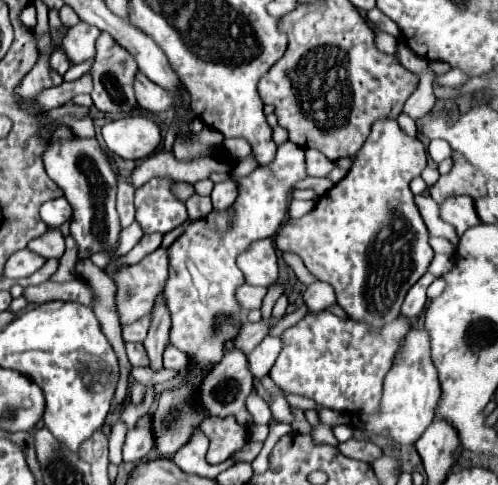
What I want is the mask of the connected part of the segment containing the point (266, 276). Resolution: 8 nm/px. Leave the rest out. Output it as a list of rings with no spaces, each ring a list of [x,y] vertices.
[[[265,238],[253,242],[237,258],[237,266],[245,274],[247,284],[269,288],[277,280],[277,256],[273,248],[273,240]]]

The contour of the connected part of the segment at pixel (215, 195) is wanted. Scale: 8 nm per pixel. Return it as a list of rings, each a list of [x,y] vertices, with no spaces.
[[[233,180],[215,184],[215,188],[211,192],[213,210],[225,210],[225,208],[229,208],[235,202],[235,198],[237,198],[237,186],[235,186]]]

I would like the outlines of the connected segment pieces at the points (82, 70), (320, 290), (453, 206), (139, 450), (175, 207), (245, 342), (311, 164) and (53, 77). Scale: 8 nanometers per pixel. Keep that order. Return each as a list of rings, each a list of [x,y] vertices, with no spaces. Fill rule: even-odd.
[[[83,62],[83,64],[73,64],[71,68],[69,68],[69,72],[63,76],[65,80],[77,80],[77,78],[81,78],[83,74],[87,74],[91,70],[91,62]]]
[[[315,282],[315,284],[311,284],[307,288],[307,292],[303,294],[303,298],[305,298],[305,304],[309,306],[311,312],[323,312],[323,310],[331,308],[333,304],[337,304],[335,290],[327,282]]]
[[[453,196],[453,198],[443,200],[439,204],[439,214],[441,214],[441,220],[445,220],[451,226],[455,226],[459,236],[467,228],[477,226],[481,222],[477,212],[475,212],[475,202],[469,196]]]
[[[135,426],[127,432],[127,440],[123,446],[125,462],[139,462],[147,456],[147,452],[155,446],[155,436],[149,426]]]
[[[153,178],[135,192],[135,220],[145,234],[167,234],[187,220],[187,208],[171,190],[169,178]]]
[[[271,318],[271,322],[257,322],[257,324],[251,324],[247,320],[241,322],[241,330],[239,334],[235,336],[235,348],[241,350],[243,354],[249,354],[265,336],[267,336],[267,330],[275,324],[275,320]]]
[[[313,148],[305,150],[305,160],[307,160],[309,176],[327,176],[337,166],[337,162],[327,160],[327,156],[323,156],[321,152],[317,152]]]
[[[39,54],[39,60],[35,64],[35,68],[25,76],[25,80],[19,86],[19,94],[23,98],[33,98],[37,96],[37,92],[57,86],[61,84],[63,78],[57,76],[57,72],[53,72],[49,68],[49,54]]]

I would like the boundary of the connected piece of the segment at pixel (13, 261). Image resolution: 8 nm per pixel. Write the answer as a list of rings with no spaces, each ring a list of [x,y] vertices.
[[[23,248],[7,260],[3,276],[7,276],[7,278],[25,278],[25,276],[31,276],[33,272],[37,272],[45,262],[47,262],[47,258],[31,252],[29,248]]]

